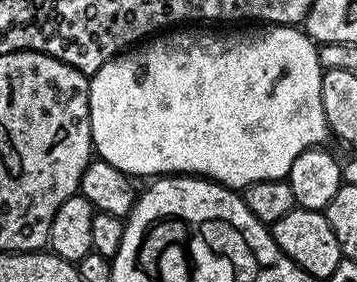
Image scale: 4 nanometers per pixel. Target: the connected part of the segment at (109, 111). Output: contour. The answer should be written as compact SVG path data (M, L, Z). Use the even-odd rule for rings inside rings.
M274 25L269 29L262 30L266 31L254 31L251 35L217 35L217 33L214 32L217 30L214 29L174 29L169 33L162 33L157 37L151 38L145 45L138 45L133 49L127 49L114 59L109 59L96 74L89 76L90 132L92 133L94 151L96 152L97 158L103 159L104 162L110 163L113 167L120 169L125 175L131 177L139 177L138 175L150 175L149 177L192 175L204 179L213 179L215 183L221 183L223 187L229 187L231 189L245 189L249 187L251 183L259 183L260 181L268 181L269 179L286 179L292 169L292 161L296 161L296 157L300 157L300 153L304 153L310 147L317 147L327 142L325 139L326 135L328 139L328 128L326 125L324 105L322 104L322 73L324 68L319 59L319 44L315 43L314 40L306 34L305 30L299 29L294 25Z

